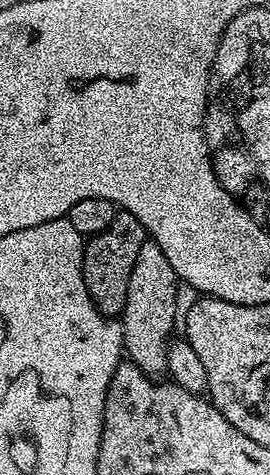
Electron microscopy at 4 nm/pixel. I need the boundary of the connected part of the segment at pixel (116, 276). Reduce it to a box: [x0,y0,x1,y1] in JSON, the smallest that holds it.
[82,210,148,317]

